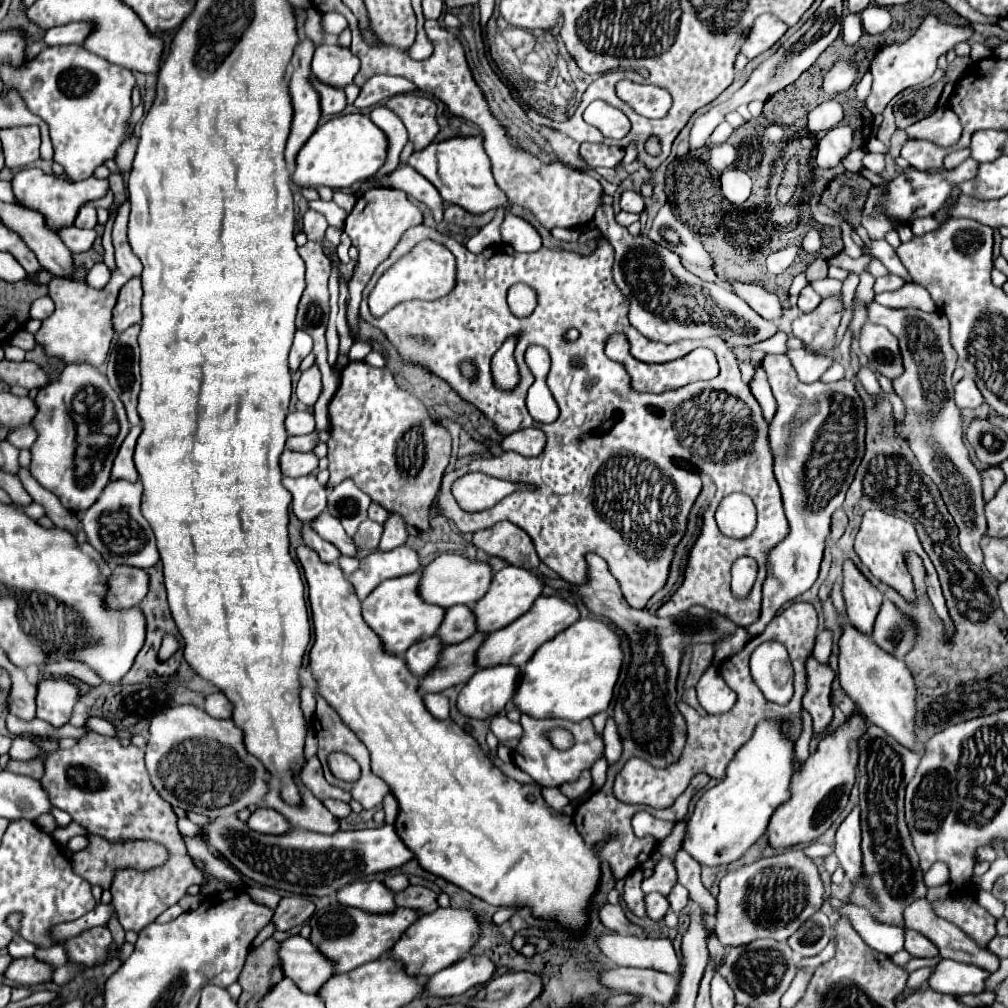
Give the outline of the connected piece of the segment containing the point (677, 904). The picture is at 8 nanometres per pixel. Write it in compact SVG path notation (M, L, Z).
M675 884L675 888L671 890L671 894L667 896L669 904L671 904L671 910L673 912L681 912L685 906L687 906L687 900L689 900L689 892L681 886L681 884Z

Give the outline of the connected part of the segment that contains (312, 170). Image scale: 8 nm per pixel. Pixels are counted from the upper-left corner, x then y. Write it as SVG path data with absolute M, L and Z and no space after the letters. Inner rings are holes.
M339 114L319 126L309 142L301 148L293 178L297 186L329 186L333 190L351 188L355 182L367 180L377 174L387 160L387 152L389 142L385 132L377 128L367 114Z

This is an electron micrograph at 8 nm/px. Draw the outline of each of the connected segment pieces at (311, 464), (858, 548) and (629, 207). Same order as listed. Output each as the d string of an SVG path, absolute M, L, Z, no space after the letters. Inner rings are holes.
M285 450L281 454L281 472L283 476L305 476L317 470L319 458L313 452L293 452Z
M869 510L863 516L861 530L859 530L857 538L855 538L855 552L859 554L863 564L873 572L873 576L877 576L881 582L893 586L909 602L915 600L915 592L913 592L911 574L907 570L907 564L905 564L905 552L907 554L915 552L917 556L920 556L924 566L928 569L927 592L936 593L936 588L941 588L936 569L926 552L921 548L921 542L917 538L917 532L913 528L913 524L909 524L907 520L901 520L899 516L893 516L893 514L885 512L885 510Z
M627 190L627 192L623 192L621 198L619 198L619 208L625 210L625 212L637 212L637 214L639 214L639 212L643 212L643 208L645 208L643 196L637 194L637 192Z

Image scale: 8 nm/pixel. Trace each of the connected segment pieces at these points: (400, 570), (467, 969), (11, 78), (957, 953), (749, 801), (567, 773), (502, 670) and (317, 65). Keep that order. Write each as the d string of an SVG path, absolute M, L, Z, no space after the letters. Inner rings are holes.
M397 546L389 552L375 550L361 558L361 566L351 574L351 584L357 590L359 600L365 600L383 580L399 578L421 570L421 562L415 550L409 546Z
M469 954L467 958L459 960L457 964L433 974L425 984L425 990L435 996L463 994L473 986L487 984L493 978L495 970L497 970L497 966L487 956Z
M71 44L71 46L53 46L41 52L37 60L27 60L25 68L1 68L1 76L7 84L5 92L9 88L17 88L27 100L29 110L37 116L41 116L49 124L53 148L55 148L55 162L63 164L65 174L71 180L85 180L93 176L95 168L105 164L107 160L113 160L117 156L117 148L127 140L129 130L129 118L131 108L129 96L135 86L135 78L131 70L125 70L121 66L113 66L107 60L99 58L97 54L85 50L83 46Z
M925 898L915 900L913 904L909 904L909 906L903 910L903 924L905 924L907 928L911 928L911 930L921 932L925 938L929 938L929 940L937 946L937 950L939 950L939 954L941 954L943 958L951 958L951 960L955 960L955 962L965 962L965 964L975 964L975 966L979 966L979 968L987 968L989 972L997 972L997 970L999 970L999 958L997 958L995 954L991 954L987 948L981 948L981 946L979 946L973 938L969 938L959 926L955 926L955 924L943 920L941 916L937 916L937 914L933 912L931 904L929 904Z
M761 720L751 736L751 740L741 746L735 754L735 758L727 766L727 778L723 778L717 786L707 790L697 806L695 812L687 818L687 834L683 848L705 866L725 866L735 860L739 860L767 830L767 824L773 816L773 812L789 800L789 786L791 778L797 772L795 766L795 740L789 740L789 720Z
M521 714L519 724L523 726L525 734L523 734L523 738L519 740L517 748L513 750L513 764L515 764L519 770L527 772L527 774L529 774L537 784L541 784L541 786L559 788L559 786L565 784L565 782L573 782L573 780L577 780L577 778L581 776L583 770L589 770L589 768L595 764L595 760L599 760L599 758L603 756L603 748L605 748L605 746L603 746L603 736L601 736L599 732L595 732L593 722L591 722L589 718L587 718L585 722L569 722L569 720L557 720L557 718L539 720L539 718L531 718L531 716L527 716L527 714ZM557 726L567 728L567 730L573 734L573 738L575 738L573 748L561 752L561 750L553 748L553 746L547 742L545 732L551 730L551 728L557 728Z
M517 666L481 668L461 690L457 706L467 718L485 720L497 716L515 696L519 682Z
M321 44L313 54L311 72L329 86L345 88L359 72L359 58L339 44Z

